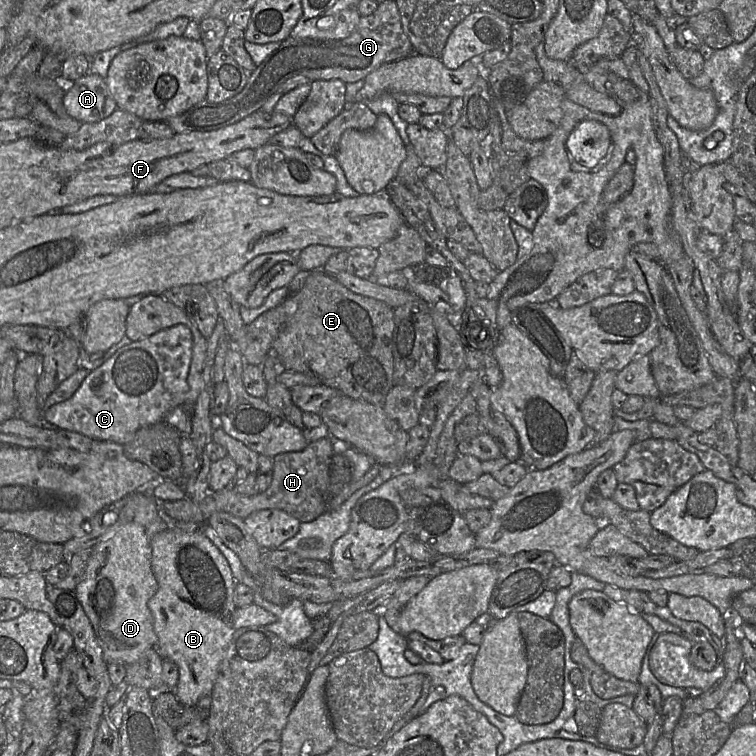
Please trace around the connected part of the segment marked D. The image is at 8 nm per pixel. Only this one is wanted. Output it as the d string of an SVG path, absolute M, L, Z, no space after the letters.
M142 489L129 494L116 523L98 537L98 542L91 548L85 574L74 591L92 624L107 664L118 662L128 665L140 659L149 649L157 648L158 638L148 607L149 599L158 590L158 582L151 567L151 539L170 526L170 521L161 509L161 502L151 492Z

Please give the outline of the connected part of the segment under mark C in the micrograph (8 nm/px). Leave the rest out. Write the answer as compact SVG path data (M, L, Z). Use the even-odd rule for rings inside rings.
M183 324L160 330L139 341L131 341L118 349L100 367L90 371L69 399L45 410L43 421L81 433L94 440L114 441L122 445L131 441L140 428L163 421L172 409L187 402L190 390L187 378L192 345L192 334Z

